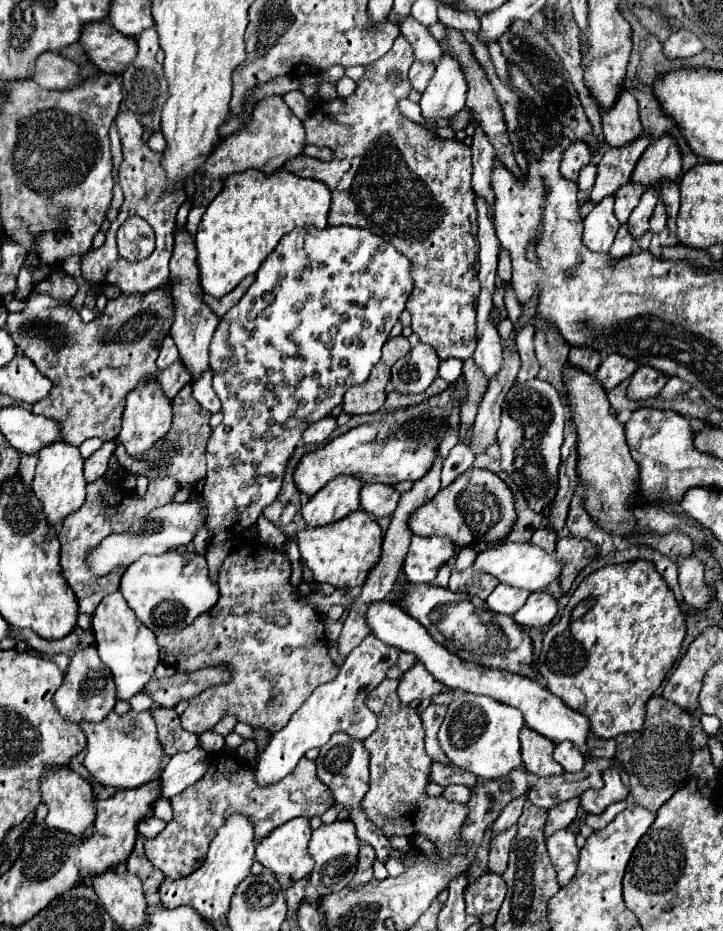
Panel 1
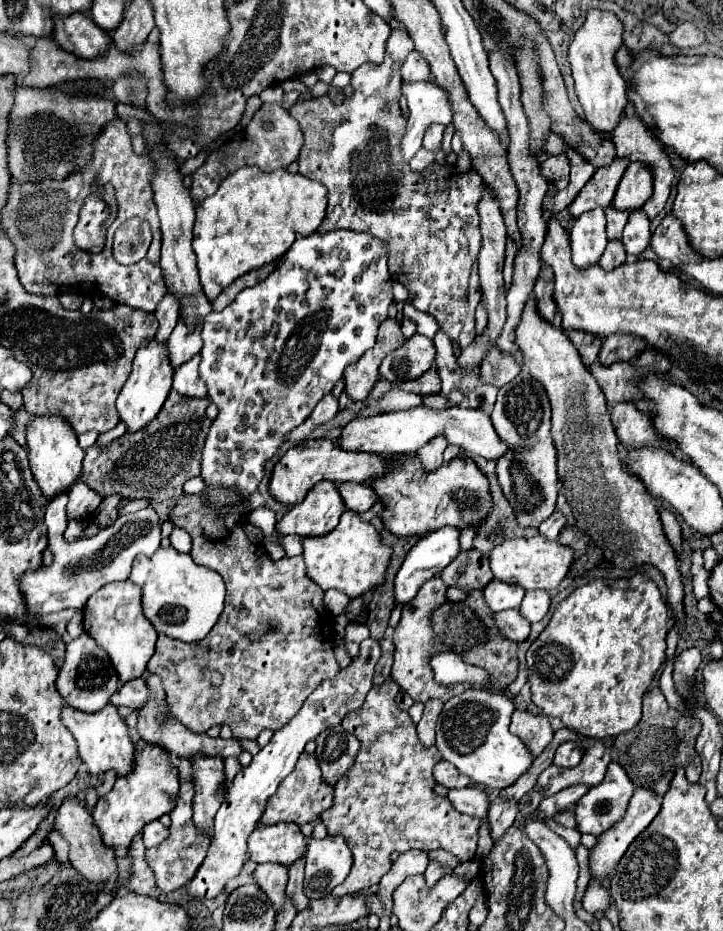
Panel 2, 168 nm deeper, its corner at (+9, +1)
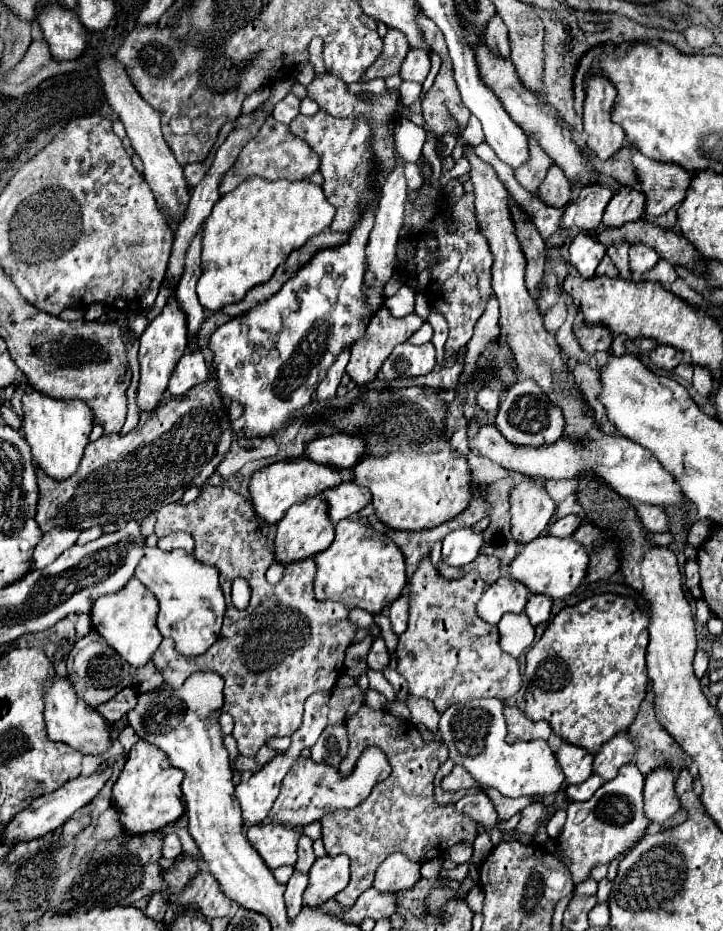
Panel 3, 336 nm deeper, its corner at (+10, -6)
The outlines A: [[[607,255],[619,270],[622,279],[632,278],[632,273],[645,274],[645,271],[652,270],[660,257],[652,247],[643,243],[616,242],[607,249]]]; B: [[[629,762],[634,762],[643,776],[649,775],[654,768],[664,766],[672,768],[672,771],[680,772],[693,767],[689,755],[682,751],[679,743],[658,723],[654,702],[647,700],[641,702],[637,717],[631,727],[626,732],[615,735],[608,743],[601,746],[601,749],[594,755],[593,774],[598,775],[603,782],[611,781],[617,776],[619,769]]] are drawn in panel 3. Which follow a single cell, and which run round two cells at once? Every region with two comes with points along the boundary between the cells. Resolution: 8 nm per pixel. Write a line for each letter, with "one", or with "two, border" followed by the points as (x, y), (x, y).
A: two, border (630, 244), (627, 262), (632, 272)
B: two, border (625, 732), (636, 746), (633, 757), (634, 761)

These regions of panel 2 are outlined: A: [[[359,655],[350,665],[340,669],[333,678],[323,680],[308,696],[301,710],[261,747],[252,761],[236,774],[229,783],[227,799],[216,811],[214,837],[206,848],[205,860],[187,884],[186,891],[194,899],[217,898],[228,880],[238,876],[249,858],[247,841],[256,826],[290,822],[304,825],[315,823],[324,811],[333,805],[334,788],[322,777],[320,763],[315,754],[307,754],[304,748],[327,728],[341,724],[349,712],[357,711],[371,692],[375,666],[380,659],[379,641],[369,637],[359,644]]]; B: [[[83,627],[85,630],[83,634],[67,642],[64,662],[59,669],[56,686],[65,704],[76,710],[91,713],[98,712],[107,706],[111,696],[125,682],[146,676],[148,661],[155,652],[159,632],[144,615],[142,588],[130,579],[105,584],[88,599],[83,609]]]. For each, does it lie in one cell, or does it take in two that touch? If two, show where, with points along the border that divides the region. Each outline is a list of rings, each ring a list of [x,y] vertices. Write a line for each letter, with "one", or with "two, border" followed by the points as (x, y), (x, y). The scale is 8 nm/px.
A: two, border (303, 750), (293, 768), (265, 803), (258, 820), (259, 824)
B: two, border (85, 630), (109, 657), (120, 685)

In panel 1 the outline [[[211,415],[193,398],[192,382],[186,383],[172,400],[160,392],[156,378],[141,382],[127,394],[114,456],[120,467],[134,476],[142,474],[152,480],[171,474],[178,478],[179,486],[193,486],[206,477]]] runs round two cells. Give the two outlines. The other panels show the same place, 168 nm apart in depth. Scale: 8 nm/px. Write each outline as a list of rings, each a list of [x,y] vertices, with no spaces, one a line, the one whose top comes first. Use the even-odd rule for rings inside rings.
[[[156,378],[141,382],[133,391],[130,391],[126,397],[126,407],[123,411],[122,426],[116,442],[124,445],[127,456],[132,460],[144,461],[151,448],[158,444],[172,424],[172,400],[167,400],[164,394],[160,392],[159,384]]]
[[[192,382],[186,383],[172,399],[172,424],[167,436],[151,448],[146,460],[132,460],[127,456],[124,445],[120,444],[117,444],[114,456],[120,467],[134,476],[142,474],[152,480],[152,478],[162,477],[163,474],[171,474],[172,477],[178,478],[179,486],[193,486],[206,477],[206,450],[212,435],[212,428],[209,425],[211,415],[211,412],[203,409],[193,398]]]

